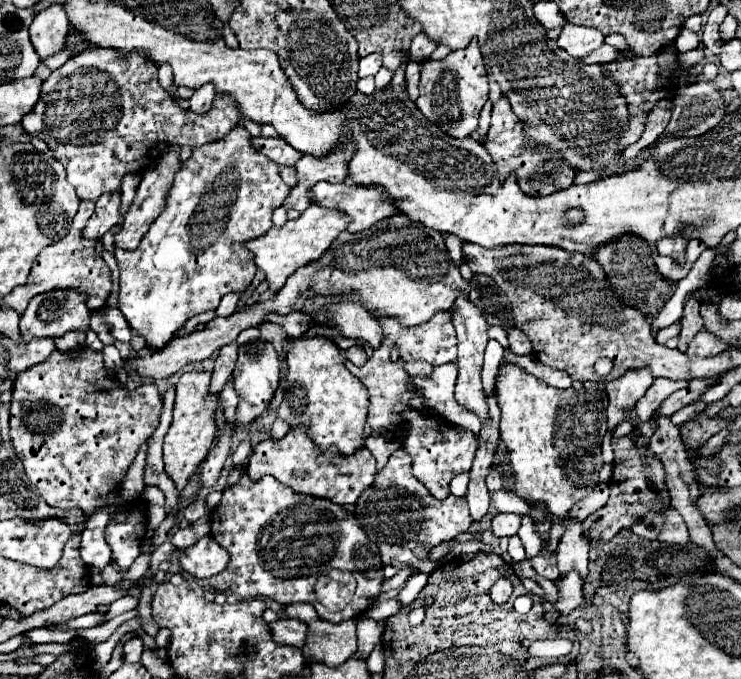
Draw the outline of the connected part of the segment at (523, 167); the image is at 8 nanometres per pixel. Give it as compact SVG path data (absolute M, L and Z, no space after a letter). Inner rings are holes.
M502 97L500 101L494 103L492 123L490 123L490 131L488 131L486 141L488 141L488 153L492 155L498 169L514 169L518 185L526 195L544 197L544 195L550 195L554 191L560 191L560 189L566 189L572 185L574 169L570 169L566 163L562 163L560 161L562 157L558 157L558 153L552 153L552 157L550 155L546 157L544 153L530 151L522 145L522 123L512 113L506 97Z

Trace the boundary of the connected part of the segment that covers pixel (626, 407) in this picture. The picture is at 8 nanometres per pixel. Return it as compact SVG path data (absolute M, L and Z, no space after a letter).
M642 369L642 371L630 371L620 379L606 383L606 393L610 399L610 405L606 409L610 431L614 431L622 421L630 419L636 401L644 397L652 381L654 381L652 373L648 369Z

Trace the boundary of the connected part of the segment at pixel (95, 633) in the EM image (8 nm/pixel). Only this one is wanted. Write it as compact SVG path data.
M134 609L116 616L100 626L88 629L74 629L74 631L77 633L78 638L85 639L93 644L98 644L107 641L120 625L135 618L136 615L138 615L138 613L136 613L136 609Z

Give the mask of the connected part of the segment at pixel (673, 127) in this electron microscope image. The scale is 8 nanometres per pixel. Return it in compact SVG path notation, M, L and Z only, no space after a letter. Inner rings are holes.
M692 83L676 95L672 119L660 137L698 137L718 125L724 109L716 85Z

